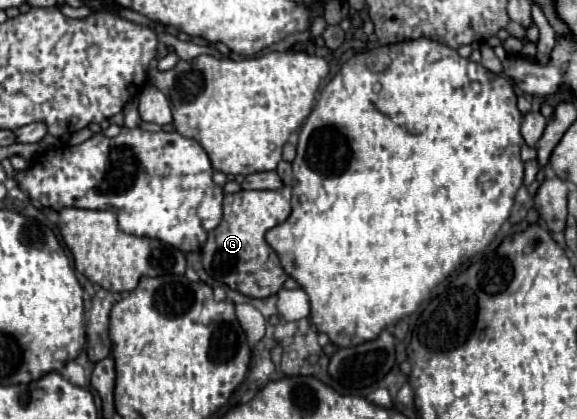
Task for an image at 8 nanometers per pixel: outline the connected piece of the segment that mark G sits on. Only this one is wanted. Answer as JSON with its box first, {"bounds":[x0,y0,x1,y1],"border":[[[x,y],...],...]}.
{"bounds":[202,160,292,298],"border":[[[281,160],[276,169],[284,186],[280,190],[242,190],[224,196],[224,212],[220,224],[208,234],[208,242],[202,248],[204,270],[228,288],[248,298],[268,298],[282,290],[288,274],[284,272],[278,254],[268,246],[264,234],[282,224],[291,213],[290,190],[292,166]]]}

